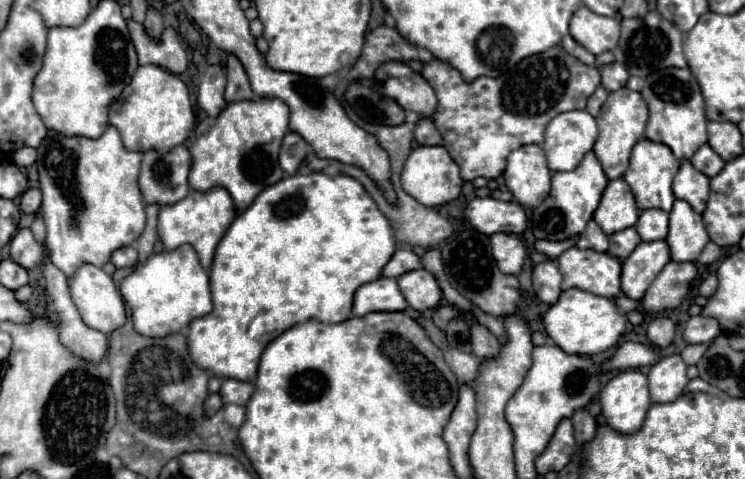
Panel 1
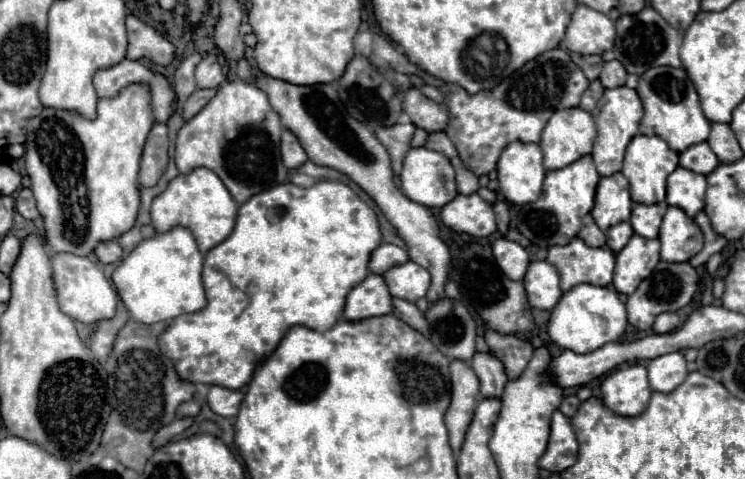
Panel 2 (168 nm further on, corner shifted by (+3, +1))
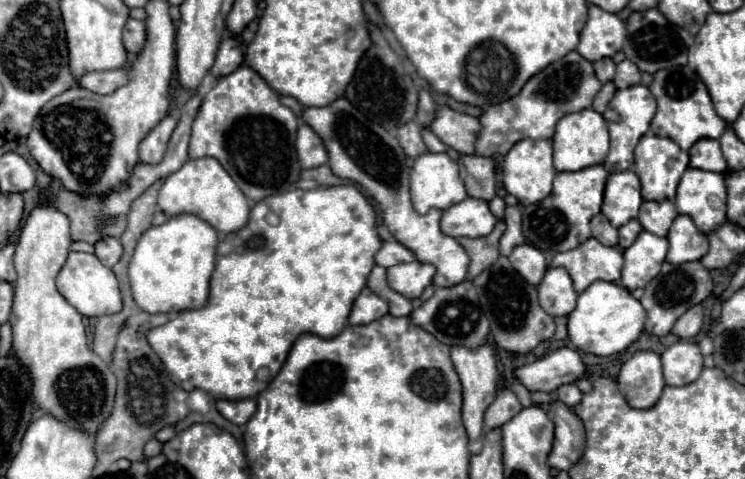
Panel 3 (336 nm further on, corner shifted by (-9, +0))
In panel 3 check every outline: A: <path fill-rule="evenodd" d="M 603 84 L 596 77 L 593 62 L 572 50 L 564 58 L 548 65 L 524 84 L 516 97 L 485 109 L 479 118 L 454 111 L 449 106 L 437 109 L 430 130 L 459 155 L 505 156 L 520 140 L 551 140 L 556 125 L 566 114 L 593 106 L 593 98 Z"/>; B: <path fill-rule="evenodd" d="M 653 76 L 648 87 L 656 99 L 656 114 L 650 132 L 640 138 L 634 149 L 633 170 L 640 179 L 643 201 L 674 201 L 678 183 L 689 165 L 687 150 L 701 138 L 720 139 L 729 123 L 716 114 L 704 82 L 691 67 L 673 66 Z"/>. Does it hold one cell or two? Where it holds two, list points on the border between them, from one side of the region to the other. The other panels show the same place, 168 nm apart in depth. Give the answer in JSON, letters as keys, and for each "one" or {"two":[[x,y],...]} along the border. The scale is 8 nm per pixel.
{"A":{"two":[[479,118],[480,130],[474,142],[475,154]]},"B":{"two":[[650,132],[669,137],[686,151]]}}

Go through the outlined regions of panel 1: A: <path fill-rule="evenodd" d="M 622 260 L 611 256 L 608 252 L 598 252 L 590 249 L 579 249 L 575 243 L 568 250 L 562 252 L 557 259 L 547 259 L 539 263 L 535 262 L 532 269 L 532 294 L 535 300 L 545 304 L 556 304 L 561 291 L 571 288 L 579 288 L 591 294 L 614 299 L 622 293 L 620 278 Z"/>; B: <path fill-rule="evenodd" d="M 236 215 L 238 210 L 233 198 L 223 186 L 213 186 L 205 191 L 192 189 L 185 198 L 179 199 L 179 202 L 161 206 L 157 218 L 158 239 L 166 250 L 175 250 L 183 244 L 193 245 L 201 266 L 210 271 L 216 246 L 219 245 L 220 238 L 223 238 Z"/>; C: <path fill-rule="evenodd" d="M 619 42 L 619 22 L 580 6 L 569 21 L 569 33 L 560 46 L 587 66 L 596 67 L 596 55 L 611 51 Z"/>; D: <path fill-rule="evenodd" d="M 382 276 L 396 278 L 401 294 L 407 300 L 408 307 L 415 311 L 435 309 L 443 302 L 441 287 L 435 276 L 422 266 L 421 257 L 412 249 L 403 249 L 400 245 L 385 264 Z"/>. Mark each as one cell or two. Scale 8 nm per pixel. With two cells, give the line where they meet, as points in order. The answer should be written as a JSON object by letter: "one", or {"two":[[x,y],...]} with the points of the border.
{"A":{"two":[[555,260],[561,274],[560,287],[562,290]]},"B":"one","C":{"two":[[568,35],[582,45],[595,55]]},"D":{"two":[[422,266],[411,269],[396,278]]}}

